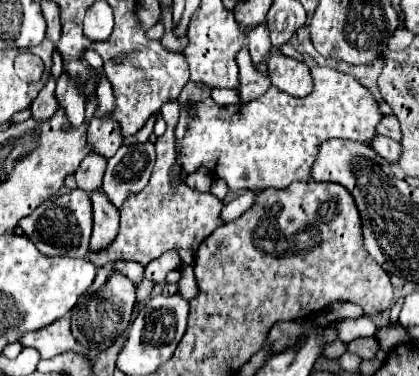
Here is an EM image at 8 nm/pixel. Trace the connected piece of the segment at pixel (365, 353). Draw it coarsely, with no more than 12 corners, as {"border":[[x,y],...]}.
{"border":[[376,337],[348,343],[348,351],[360,359],[372,359],[378,351]]}

